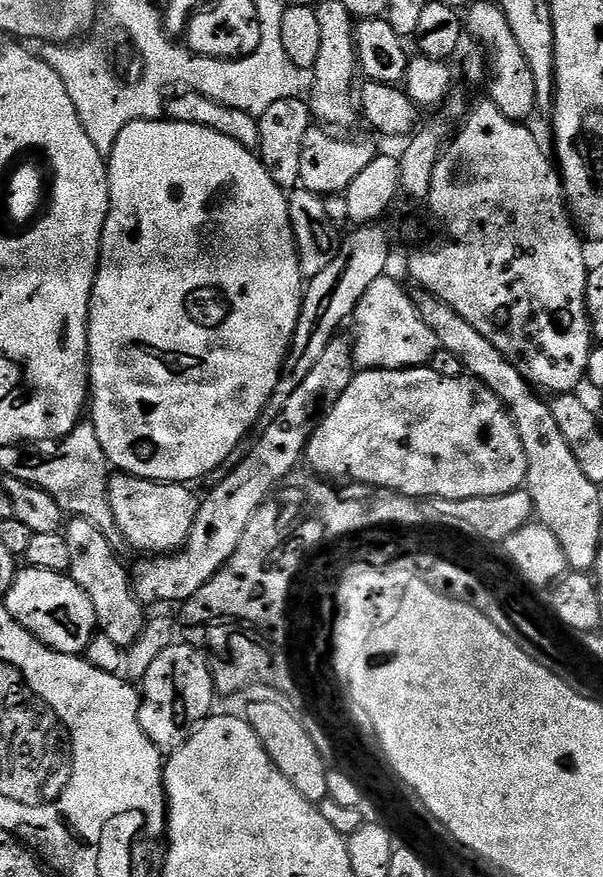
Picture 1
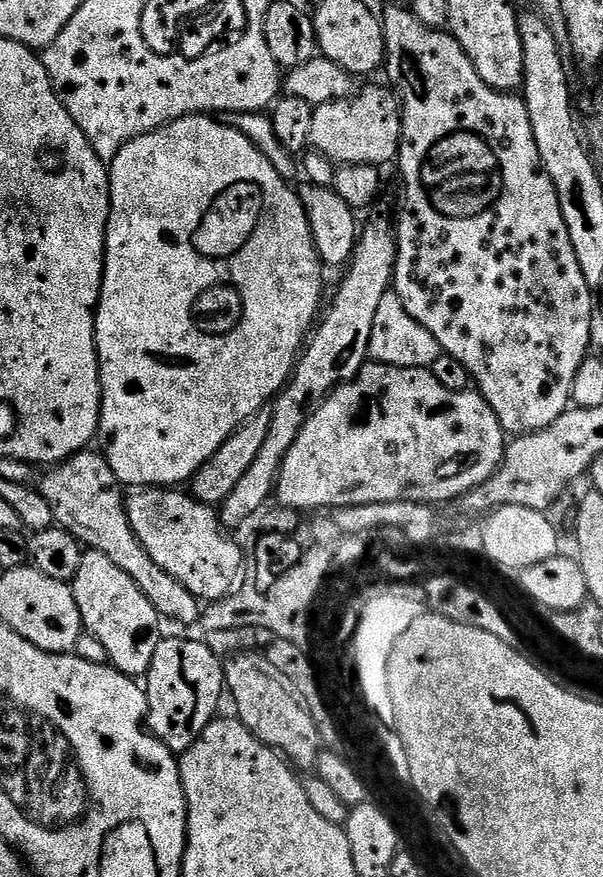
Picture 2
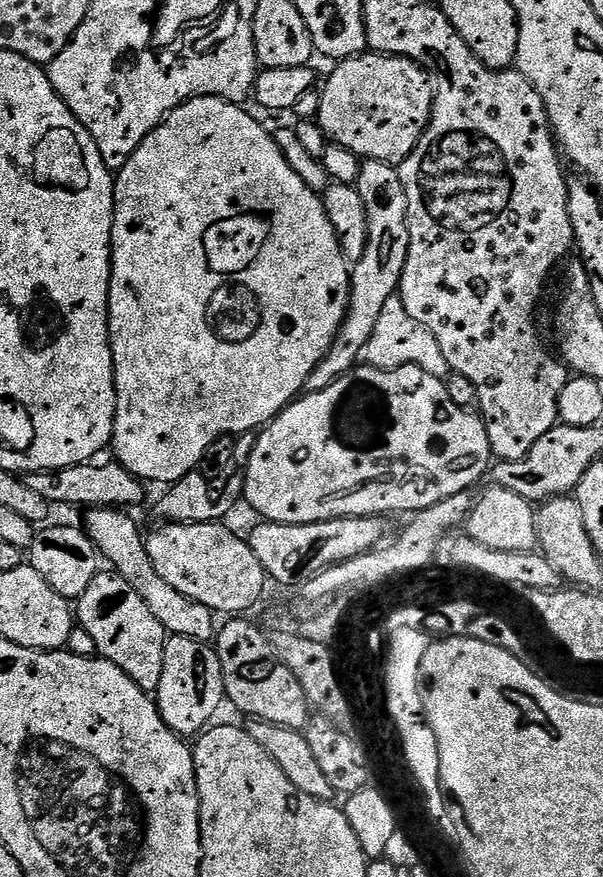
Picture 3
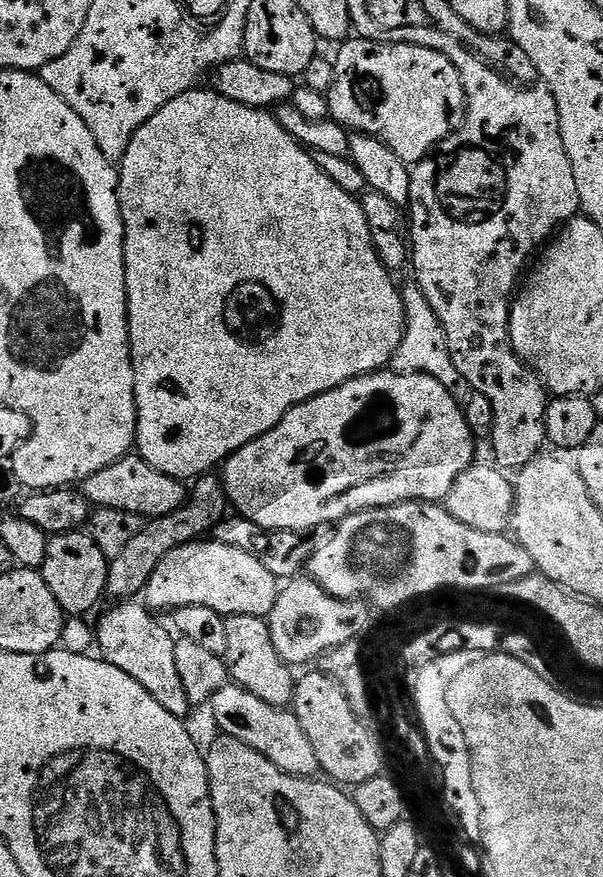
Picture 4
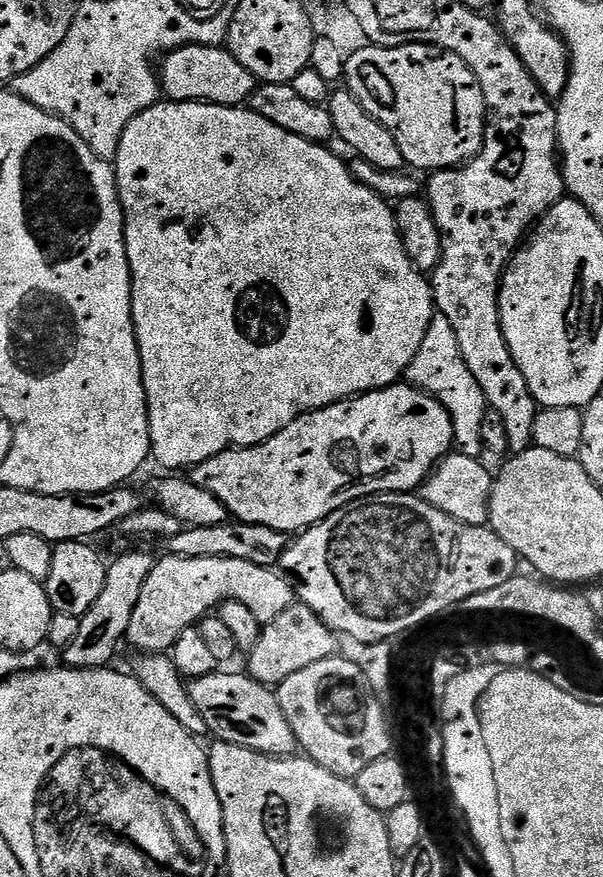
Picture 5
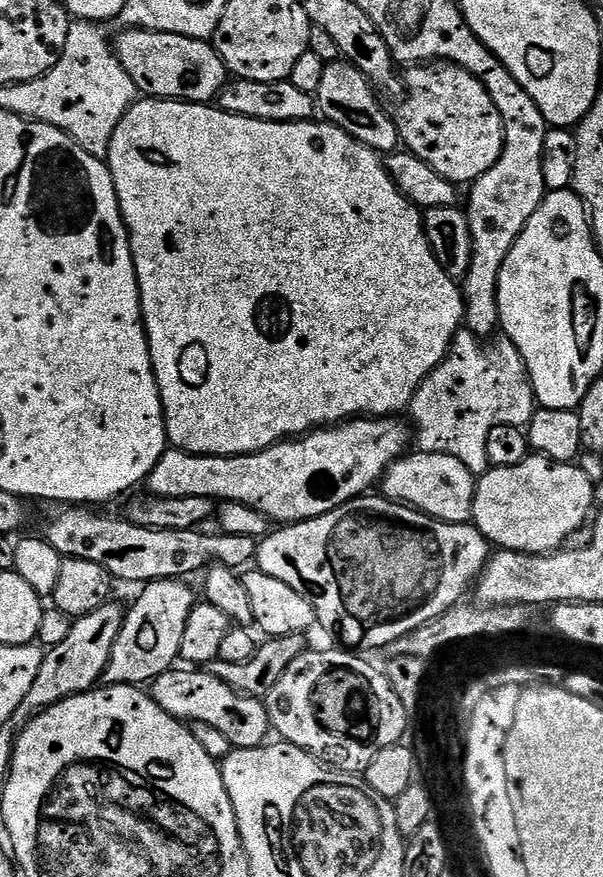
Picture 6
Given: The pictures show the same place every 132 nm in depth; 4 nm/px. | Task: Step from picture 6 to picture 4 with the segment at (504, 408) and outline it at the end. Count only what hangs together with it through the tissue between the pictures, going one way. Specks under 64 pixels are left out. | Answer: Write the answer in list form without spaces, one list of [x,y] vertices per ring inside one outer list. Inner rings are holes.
[[[408,282],[408,285],[403,285],[402,295],[406,326],[402,334],[402,342],[392,359],[391,371],[402,374],[421,372],[442,382],[442,386],[446,386],[446,390],[450,393],[460,394],[460,391],[465,391],[466,385],[462,374],[458,374],[458,370],[450,358],[450,350],[444,337],[442,322],[438,322],[438,314],[434,314],[434,310],[430,310],[430,302],[426,302],[426,294],[422,294],[422,290],[414,282]]]

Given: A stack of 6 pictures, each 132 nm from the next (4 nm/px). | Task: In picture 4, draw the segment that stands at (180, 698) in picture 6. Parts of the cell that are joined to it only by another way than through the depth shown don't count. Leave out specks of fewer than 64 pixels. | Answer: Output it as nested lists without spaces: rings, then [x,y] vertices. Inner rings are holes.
[[[235,682],[225,684],[210,702],[212,720],[221,729],[223,735],[234,738],[250,750],[262,754],[278,770],[291,776],[315,777],[320,772],[318,754],[314,754],[314,745],[306,738],[306,730],[298,722],[295,712],[285,708],[275,708],[260,698],[254,698],[248,690]]]

